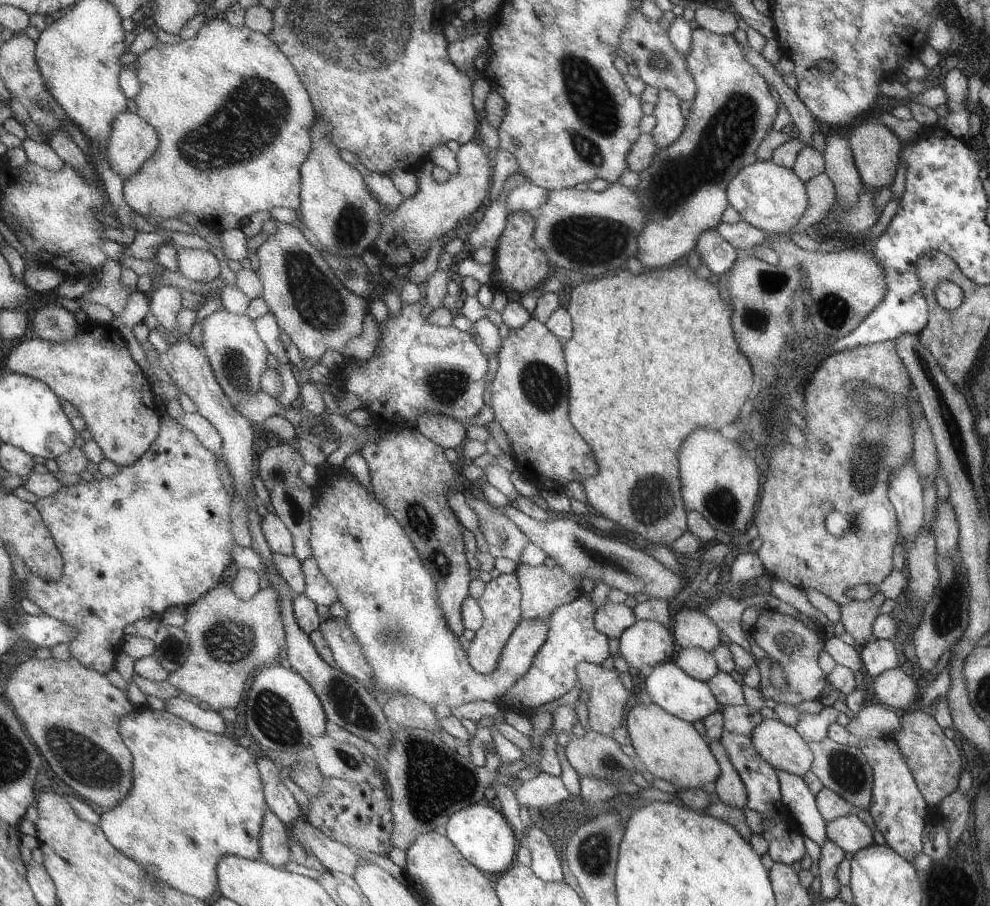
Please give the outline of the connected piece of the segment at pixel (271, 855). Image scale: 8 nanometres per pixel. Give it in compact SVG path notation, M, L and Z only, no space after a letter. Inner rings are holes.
M266 812L261 834L261 858L266 858L274 867L286 867L292 860L291 840L286 825L274 812Z

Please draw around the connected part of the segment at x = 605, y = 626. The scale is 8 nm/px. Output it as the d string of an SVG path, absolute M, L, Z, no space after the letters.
M608 602L597 608L594 614L595 627L609 639L620 638L636 622L634 612L622 604Z

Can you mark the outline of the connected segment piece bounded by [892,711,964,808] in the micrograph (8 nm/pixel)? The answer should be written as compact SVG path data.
M923 711L905 712L900 718L900 730L892 734L892 740L900 748L900 754L906 758L906 764L914 776L927 804L935 808L958 788L960 774L964 771L960 750L952 739L948 739L944 729L934 716Z

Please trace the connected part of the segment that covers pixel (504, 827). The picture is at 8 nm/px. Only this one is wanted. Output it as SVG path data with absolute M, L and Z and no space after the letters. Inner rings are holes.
M474 803L464 810L454 812L448 818L445 828L448 840L456 845L456 848L470 864L481 871L506 872L508 866L512 864L514 854L516 854L516 836L514 836L514 830L510 828L510 824L506 822L506 818L500 812L496 812L493 807Z

